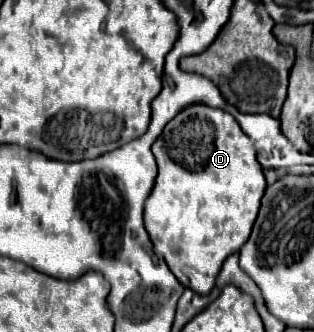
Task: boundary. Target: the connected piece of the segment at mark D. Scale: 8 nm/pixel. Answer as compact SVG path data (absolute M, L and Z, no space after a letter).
M190 105L180 111L154 141L152 153L158 163L158 177L144 203L144 227L154 251L166 259L174 277L186 289L192 289L198 295L208 295L226 257L236 253L250 237L266 189L262 167L234 117L222 109L210 109L204 105Z

